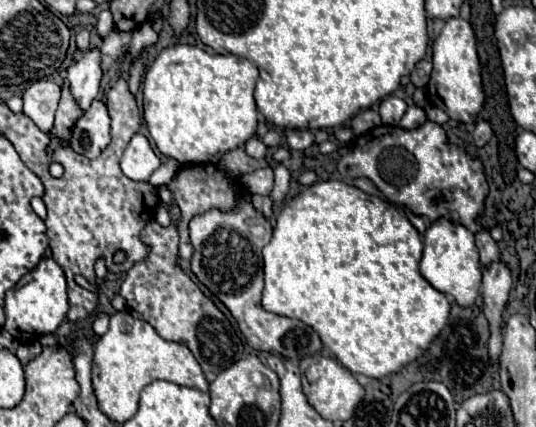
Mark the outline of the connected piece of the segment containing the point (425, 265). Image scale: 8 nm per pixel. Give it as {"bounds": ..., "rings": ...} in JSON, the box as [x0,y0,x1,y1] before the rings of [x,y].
{"bounds":[419,223,481,307],"rings":[[[433,223],[423,235],[423,259],[419,263],[421,275],[441,293],[451,295],[459,307],[469,307],[475,303],[481,287],[479,255],[475,247],[475,237],[461,225],[455,223]]]}

